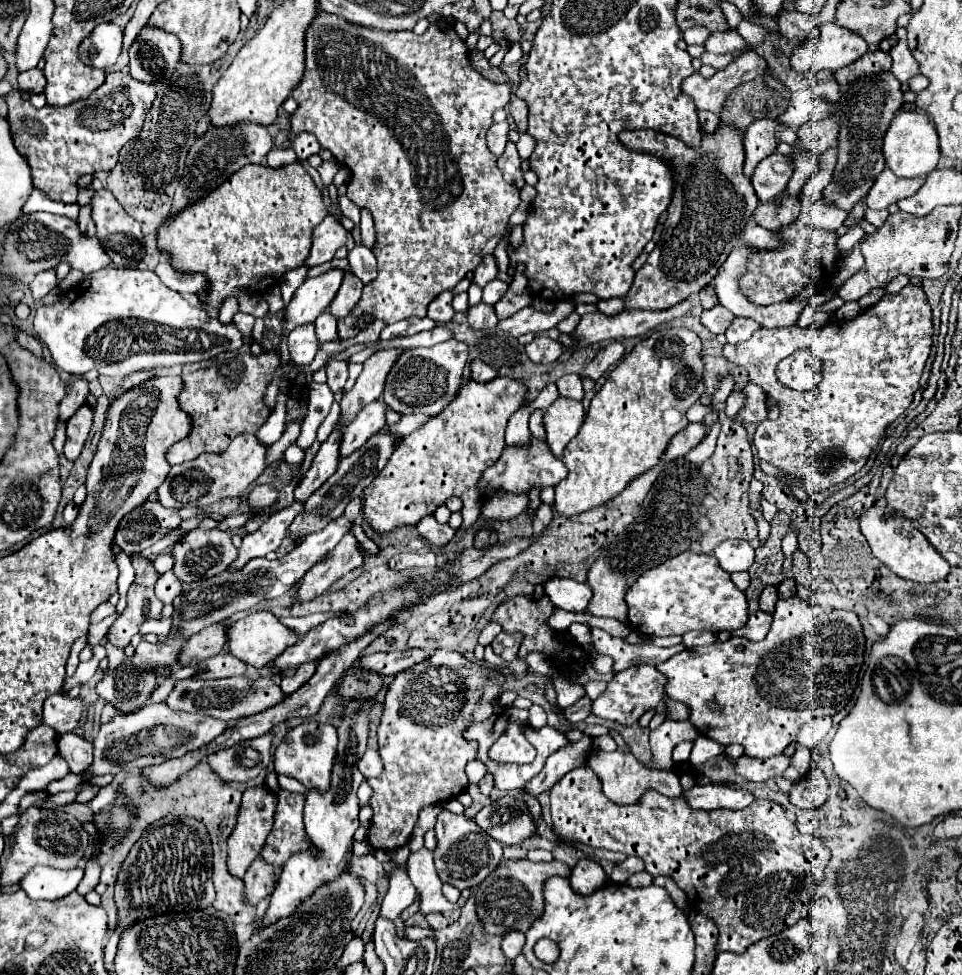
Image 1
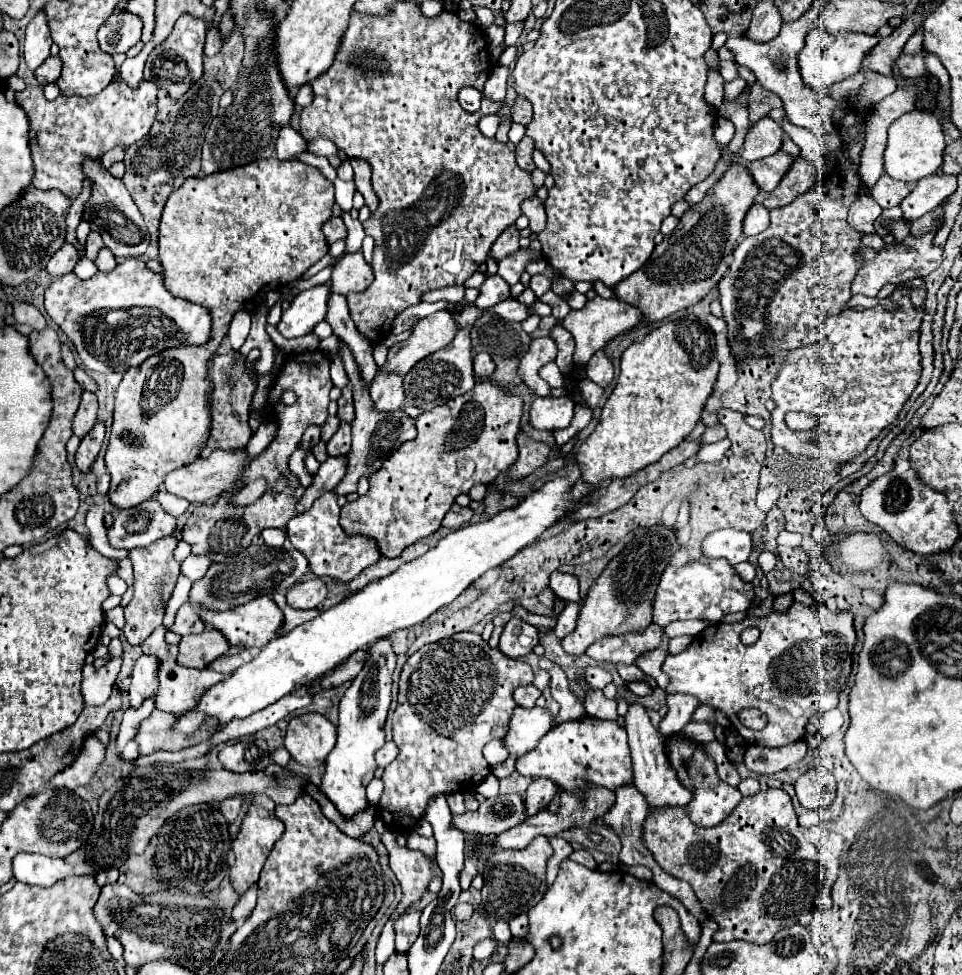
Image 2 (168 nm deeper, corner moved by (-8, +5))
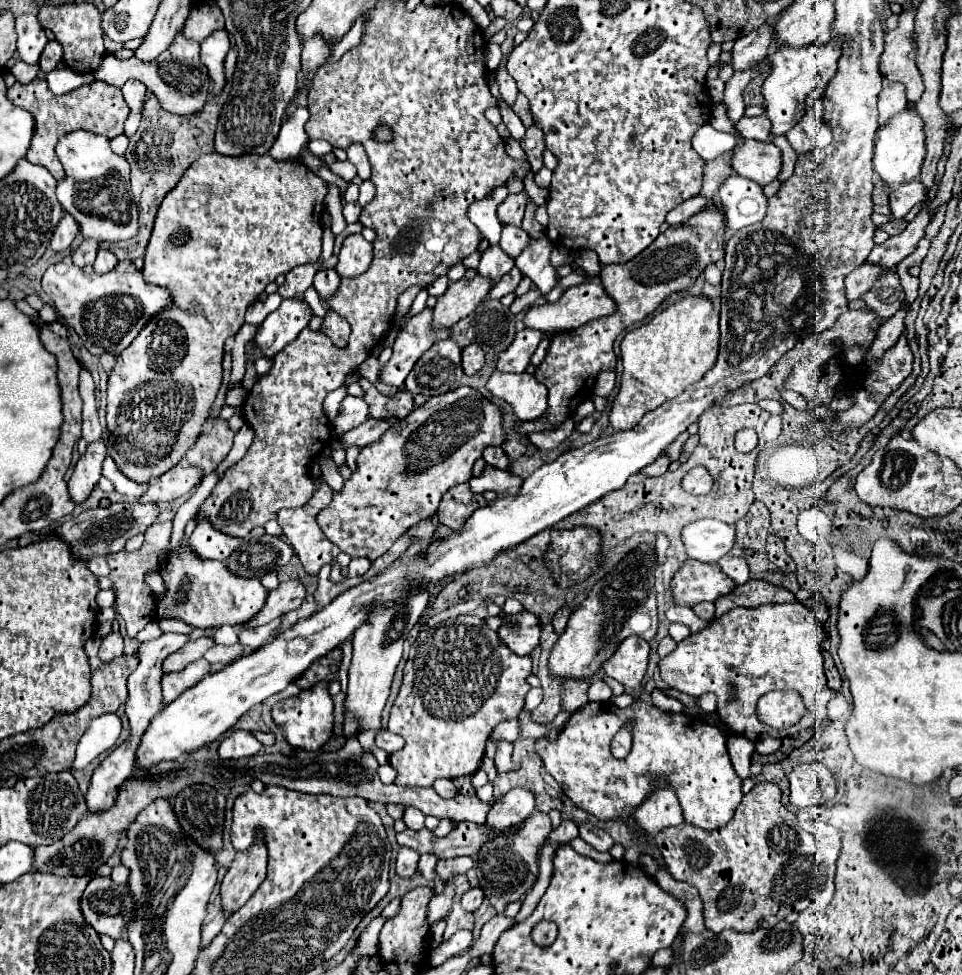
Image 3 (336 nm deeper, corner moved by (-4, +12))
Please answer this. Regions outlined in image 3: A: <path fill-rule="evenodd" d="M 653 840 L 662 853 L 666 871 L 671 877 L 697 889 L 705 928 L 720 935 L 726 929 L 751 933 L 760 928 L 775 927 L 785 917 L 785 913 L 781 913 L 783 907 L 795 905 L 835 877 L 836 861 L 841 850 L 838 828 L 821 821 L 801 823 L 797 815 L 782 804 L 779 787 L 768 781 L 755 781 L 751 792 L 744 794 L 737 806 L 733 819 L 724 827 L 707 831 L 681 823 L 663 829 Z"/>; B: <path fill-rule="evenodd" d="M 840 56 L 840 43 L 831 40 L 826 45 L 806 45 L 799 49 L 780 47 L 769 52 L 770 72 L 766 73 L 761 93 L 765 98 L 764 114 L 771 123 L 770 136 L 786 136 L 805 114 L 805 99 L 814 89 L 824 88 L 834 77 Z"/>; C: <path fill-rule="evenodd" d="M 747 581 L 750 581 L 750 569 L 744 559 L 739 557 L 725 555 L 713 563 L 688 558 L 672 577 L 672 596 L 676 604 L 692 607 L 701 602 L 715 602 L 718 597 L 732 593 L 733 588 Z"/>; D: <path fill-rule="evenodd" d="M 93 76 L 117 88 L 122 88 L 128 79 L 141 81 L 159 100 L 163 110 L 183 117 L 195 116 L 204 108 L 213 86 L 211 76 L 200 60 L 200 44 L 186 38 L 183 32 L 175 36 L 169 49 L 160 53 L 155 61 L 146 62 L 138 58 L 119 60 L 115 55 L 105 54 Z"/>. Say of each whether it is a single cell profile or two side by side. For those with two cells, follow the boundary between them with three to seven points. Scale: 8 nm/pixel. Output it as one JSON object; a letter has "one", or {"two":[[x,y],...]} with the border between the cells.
{"A":"one","B":"one","C":{"two":[[712,563],[724,573],[736,585]]},"D":"one"}

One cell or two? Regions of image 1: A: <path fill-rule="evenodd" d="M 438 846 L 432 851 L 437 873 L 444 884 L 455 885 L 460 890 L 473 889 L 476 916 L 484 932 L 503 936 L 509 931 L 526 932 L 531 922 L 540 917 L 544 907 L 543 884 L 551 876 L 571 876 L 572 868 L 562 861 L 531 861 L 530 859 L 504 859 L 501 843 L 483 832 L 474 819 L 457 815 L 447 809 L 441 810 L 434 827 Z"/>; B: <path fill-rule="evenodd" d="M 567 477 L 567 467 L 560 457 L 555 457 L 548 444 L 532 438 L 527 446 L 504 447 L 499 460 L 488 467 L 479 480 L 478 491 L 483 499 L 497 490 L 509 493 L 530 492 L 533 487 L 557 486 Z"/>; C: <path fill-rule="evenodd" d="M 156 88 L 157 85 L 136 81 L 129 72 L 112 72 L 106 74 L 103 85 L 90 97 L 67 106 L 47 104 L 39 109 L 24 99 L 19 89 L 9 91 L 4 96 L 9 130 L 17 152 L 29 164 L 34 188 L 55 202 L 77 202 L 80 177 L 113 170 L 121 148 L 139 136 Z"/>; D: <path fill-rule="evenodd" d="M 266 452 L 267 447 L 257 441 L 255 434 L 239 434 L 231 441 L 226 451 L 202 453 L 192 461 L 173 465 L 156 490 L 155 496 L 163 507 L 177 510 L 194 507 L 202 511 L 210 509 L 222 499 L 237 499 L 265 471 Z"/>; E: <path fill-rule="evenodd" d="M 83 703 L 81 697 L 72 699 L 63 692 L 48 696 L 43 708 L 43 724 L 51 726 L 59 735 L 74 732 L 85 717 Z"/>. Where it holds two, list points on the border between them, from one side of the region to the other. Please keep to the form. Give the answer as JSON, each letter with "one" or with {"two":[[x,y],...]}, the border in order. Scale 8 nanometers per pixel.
{"A":{"two":[[504,859],[486,875],[474,890]]},"B":"one","C":"one","D":"one","E":"one"}

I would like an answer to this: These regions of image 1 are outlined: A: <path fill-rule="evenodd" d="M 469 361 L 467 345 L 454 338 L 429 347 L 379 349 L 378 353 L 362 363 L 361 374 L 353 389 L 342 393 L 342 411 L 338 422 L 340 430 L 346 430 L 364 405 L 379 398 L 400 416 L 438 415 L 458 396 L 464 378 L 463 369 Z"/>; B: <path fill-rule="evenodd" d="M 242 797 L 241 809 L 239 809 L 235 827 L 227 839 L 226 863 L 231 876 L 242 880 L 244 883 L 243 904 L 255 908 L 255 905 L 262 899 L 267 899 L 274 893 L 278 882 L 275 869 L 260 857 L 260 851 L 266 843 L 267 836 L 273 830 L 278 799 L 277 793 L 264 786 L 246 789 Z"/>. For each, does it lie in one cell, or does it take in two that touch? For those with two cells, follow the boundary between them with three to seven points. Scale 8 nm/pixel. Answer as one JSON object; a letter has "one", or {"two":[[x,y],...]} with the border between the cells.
{"A":{"two":[[405,349],[394,362],[386,376],[381,393],[382,397]]},"B":{"two":[[259,855],[247,867],[242,879]]}}

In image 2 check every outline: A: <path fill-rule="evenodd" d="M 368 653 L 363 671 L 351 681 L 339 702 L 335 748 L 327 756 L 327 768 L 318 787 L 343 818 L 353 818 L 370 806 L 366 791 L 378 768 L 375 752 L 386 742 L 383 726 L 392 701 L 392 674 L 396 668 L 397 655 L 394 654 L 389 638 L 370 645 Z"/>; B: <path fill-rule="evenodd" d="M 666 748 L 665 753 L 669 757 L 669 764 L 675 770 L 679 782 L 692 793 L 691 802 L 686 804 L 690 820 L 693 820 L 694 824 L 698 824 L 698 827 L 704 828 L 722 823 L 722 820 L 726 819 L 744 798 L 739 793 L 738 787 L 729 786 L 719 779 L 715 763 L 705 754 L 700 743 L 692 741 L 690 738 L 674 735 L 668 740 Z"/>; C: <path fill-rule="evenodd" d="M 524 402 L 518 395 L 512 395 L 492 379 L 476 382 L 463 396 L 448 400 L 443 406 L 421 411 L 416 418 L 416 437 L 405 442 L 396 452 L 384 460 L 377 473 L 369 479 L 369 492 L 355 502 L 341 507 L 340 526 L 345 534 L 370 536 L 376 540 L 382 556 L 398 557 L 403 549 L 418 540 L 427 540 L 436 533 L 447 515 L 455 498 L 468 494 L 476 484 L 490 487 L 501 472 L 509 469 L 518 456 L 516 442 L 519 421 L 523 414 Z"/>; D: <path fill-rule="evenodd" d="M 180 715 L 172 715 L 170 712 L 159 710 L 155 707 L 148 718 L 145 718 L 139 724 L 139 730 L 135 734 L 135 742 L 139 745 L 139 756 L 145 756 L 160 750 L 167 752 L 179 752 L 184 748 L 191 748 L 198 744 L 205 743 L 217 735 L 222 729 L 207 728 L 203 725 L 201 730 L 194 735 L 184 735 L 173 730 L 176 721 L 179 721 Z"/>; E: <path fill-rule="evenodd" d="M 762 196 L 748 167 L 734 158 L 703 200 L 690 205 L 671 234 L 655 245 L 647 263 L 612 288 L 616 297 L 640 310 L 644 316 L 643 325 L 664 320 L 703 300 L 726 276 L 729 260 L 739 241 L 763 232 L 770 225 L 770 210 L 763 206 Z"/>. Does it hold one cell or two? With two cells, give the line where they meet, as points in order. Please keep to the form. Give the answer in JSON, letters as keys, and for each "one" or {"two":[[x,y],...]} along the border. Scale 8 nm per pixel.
{"A":"one","B":"one","C":"one","D":"one","E":{"two":[[760,202],[756,201],[743,216],[742,231],[744,236]]}}

